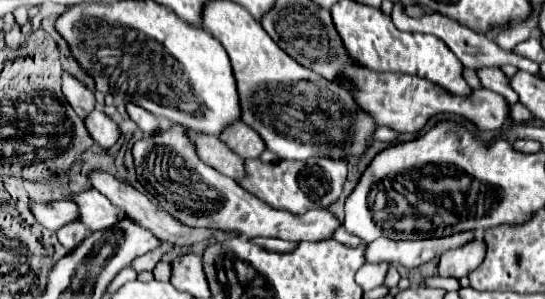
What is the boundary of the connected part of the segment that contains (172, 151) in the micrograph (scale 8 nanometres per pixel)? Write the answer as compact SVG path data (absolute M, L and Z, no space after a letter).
M173 124L165 130L151 134L145 134L141 140L135 142L133 146L133 158L135 158L135 170L137 170L137 180L139 184L157 198L159 206L169 212L173 218L181 220L183 224L189 226L203 226L203 228L225 228L225 230L237 230L241 232L241 236L247 238L255 238L255 236L271 236L271 238L281 238L281 240L295 240L295 242L319 242L319 240L327 240L331 238L333 230L339 226L337 218L329 212L329 210L309 210L303 216L295 216L289 214L287 210L275 210L271 208L267 202L259 200L257 196L253 196L251 192L247 192L243 186L239 186L233 178L223 176L221 172L217 172L215 168L211 168L209 164L205 164L197 150L193 140L189 138L189 130L185 130L179 124Z

